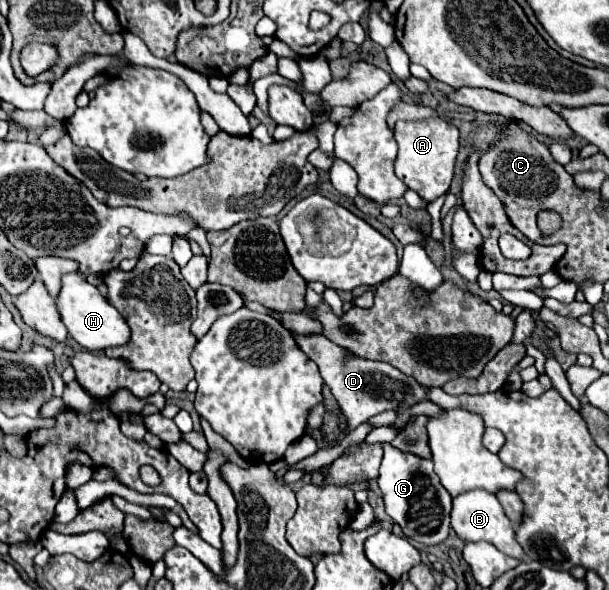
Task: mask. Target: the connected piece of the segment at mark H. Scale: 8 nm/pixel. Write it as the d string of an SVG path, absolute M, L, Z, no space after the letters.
M67 273L61 277L61 291L55 297L57 311L65 323L69 335L87 351L103 351L107 347L123 345L129 341L129 327L117 309L111 309L109 301L99 293L97 287L85 281L81 273Z

